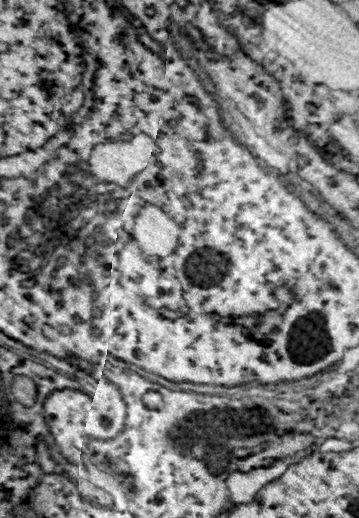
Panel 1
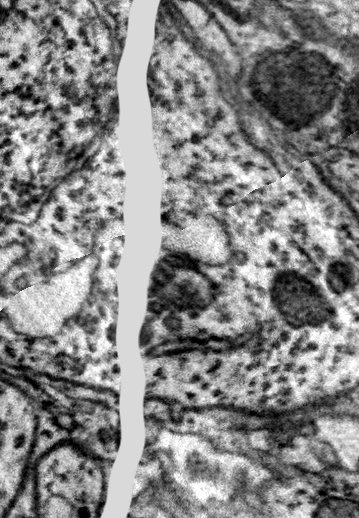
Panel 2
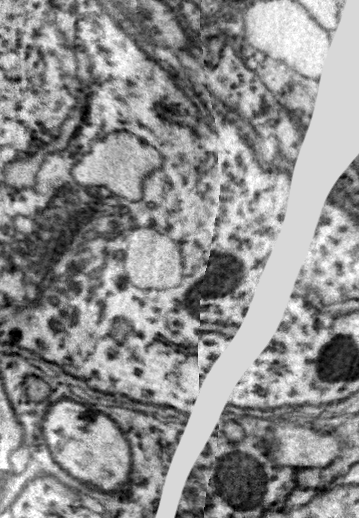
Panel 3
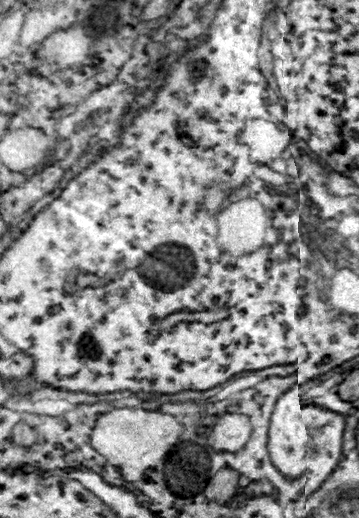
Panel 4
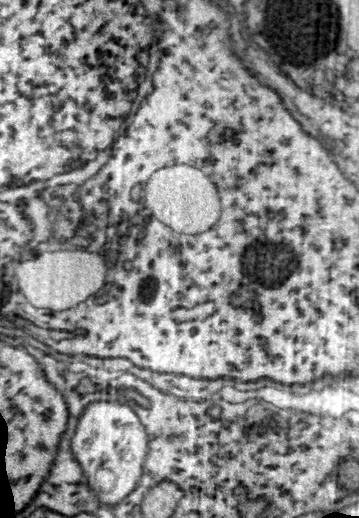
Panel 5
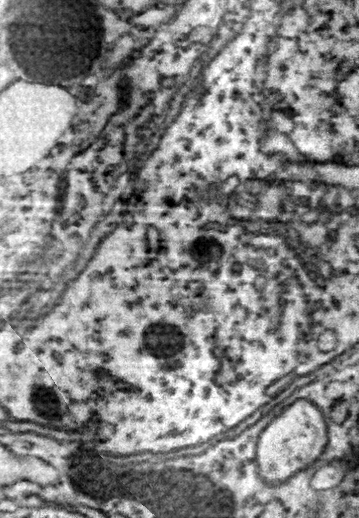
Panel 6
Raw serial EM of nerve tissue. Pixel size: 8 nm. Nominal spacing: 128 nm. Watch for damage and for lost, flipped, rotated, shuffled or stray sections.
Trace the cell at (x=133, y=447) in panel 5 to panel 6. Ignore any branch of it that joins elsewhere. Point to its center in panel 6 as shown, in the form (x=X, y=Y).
(x=295, y=438)

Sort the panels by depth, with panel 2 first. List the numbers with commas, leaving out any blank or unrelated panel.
2, 5, 4, 3, 1, 6

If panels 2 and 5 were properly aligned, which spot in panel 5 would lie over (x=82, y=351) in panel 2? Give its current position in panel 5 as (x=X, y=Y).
(x=105, y=321)

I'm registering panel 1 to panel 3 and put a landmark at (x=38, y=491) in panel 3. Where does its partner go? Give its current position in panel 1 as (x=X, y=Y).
(x=44, y=491)

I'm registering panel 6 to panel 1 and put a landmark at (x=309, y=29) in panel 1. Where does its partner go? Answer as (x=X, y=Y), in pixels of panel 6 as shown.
(x=26, y=113)

